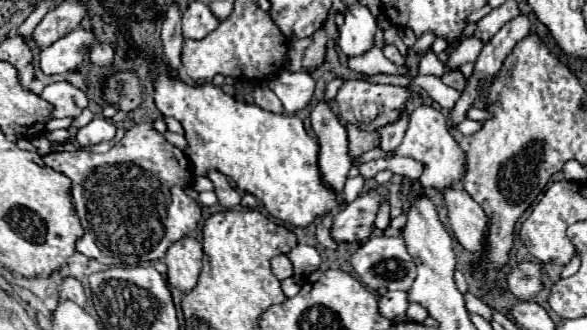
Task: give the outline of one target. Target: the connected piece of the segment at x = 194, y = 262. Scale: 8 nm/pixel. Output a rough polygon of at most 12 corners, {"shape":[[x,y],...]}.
{"shape":[[183,236],[167,250],[167,278],[189,292],[201,272],[201,244]]}

